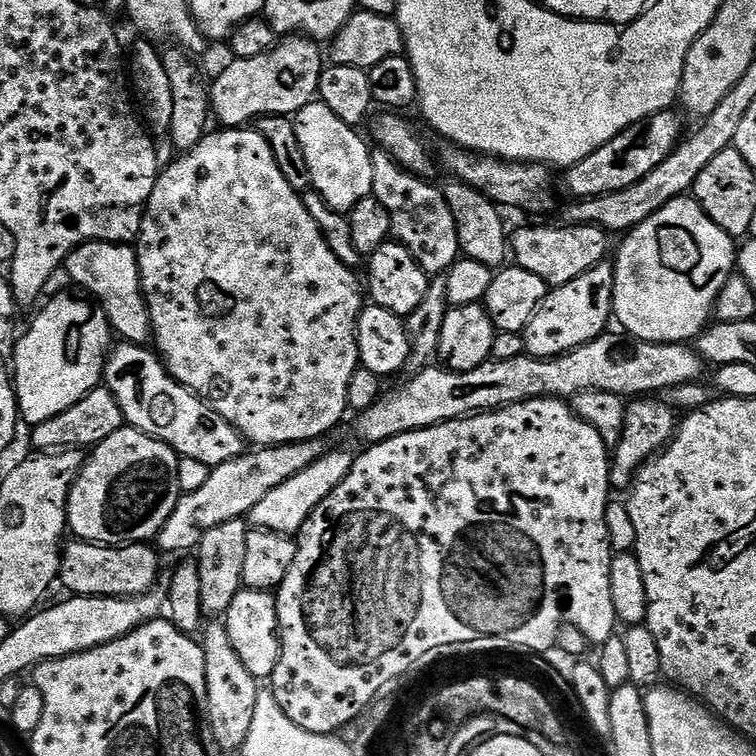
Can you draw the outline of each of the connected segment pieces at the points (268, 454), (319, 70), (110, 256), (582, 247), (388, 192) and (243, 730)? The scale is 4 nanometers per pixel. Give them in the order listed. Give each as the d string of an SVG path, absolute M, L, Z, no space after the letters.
M319 439L300 440L296 444L260 446L255 450L245 451L243 456L218 465L217 468L212 469L210 478L206 478L206 483L203 484L202 490L194 490L181 495L180 501L174 506L174 514L170 514L170 518L166 518L166 526L162 526L160 533L154 537L155 547L161 553L184 552L180 554L191 553L188 552L191 548L192 551L199 549L206 530L214 530L214 526L222 526L222 522L230 522L231 520L247 517L254 510L254 506L258 506L258 502L262 502L262 498L266 498L266 494L270 494L270 490L282 486L282 482L294 478L299 472L306 470L306 466L310 466L320 456L324 455L326 451L324 443L323 439Z
M304 34L285 35L279 42L273 44L268 52L258 54L258 58L249 60L233 59L216 76L216 81L210 84L210 99L212 101L211 115L221 120L224 128L243 128L259 121L261 116L291 116L295 117L302 106L313 103L320 90L320 79L326 67L326 56L320 53L321 45Z
M90 240L69 254L66 267L73 285L85 288L87 295L106 314L113 333L129 344L147 345L153 339L148 303L142 290L140 266L131 243L111 244L105 240Z
M536 224L533 228L513 231L510 236L510 248L514 253L515 263L521 268L530 270L530 274L538 274L538 278L548 283L549 289L566 286L566 282L574 282L574 278L586 274L586 270L605 263L607 256L604 255L608 252L608 240L610 240L609 233L597 224L569 224L559 227L555 228L552 224Z
M383 150L372 152L374 166L374 182L372 195L386 206L386 214L390 214L392 236L414 254L418 266L427 272L429 277L436 278L447 273L456 261L461 259L458 227L455 226L454 215L439 187L431 184L431 179L407 172L392 155Z
M212 622L203 629L202 647L206 658L208 717L216 741L226 750L243 749L246 734L250 734L250 721L254 718L254 702L258 702L258 694L262 691L261 685L256 676L250 674L246 666L242 666L242 658L238 658L238 650L234 650L234 642L230 642L230 634L223 623Z

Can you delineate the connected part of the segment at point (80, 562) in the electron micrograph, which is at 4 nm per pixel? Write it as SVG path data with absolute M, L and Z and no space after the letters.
M76 540L63 545L58 580L73 596L140 596L157 587L159 558L157 549L147 543L105 546Z

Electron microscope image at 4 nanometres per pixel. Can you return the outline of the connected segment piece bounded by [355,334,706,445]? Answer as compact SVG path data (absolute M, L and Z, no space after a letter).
M605 334L589 344L578 346L565 356L551 356L540 360L536 356L519 354L505 360L493 358L482 366L465 372L449 372L443 366L424 368L405 384L383 393L370 410L359 413L356 436L365 445L386 442L403 432L413 432L470 416L504 408L507 404L521 404L523 400L537 400L543 396L571 398L579 392L609 392L623 398L646 398L666 387L682 386L701 379L706 361L695 347L683 344L646 344L627 335Z

